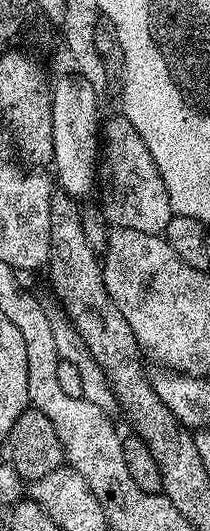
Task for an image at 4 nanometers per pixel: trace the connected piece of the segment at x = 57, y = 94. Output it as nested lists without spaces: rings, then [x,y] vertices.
[[[69,71],[66,77],[52,82],[53,152],[52,168],[57,169],[56,184],[60,192],[74,199],[85,199],[94,192],[99,177],[99,121],[97,125],[97,97],[99,90],[91,87],[83,75]]]

